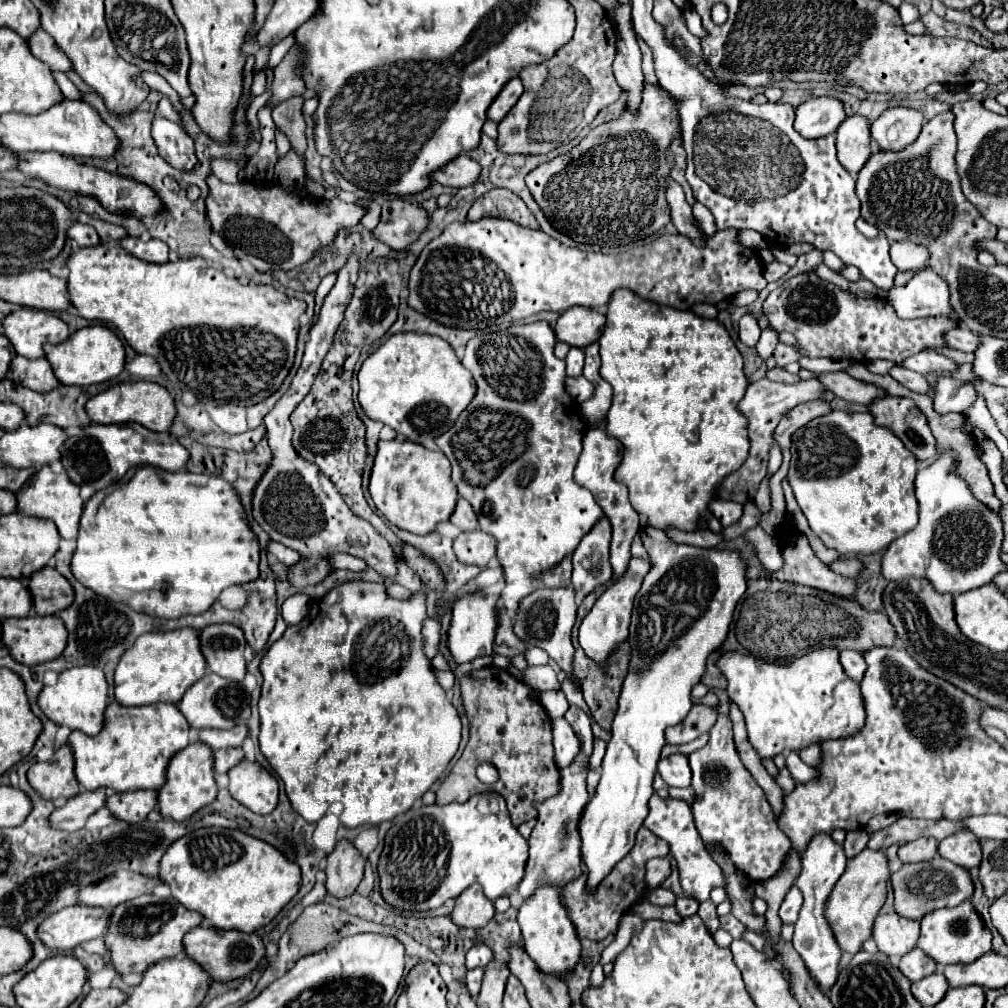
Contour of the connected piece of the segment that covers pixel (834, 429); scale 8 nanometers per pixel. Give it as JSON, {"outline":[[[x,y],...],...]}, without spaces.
{"outline":[[[830,412],[826,416],[814,418],[810,420],[810,424],[798,428],[798,432],[794,432],[792,436],[792,462],[790,462],[790,472],[788,472],[788,482],[794,490],[794,496],[798,500],[800,510],[804,512],[810,528],[820,536],[820,540],[824,542],[824,546],[834,548],[840,554],[854,554],[854,556],[864,556],[864,554],[874,554],[884,550],[892,540],[900,538],[902,534],[910,532],[916,524],[918,524],[918,502],[914,496],[914,476],[916,476],[916,458],[914,454],[910,454],[902,440],[896,438],[888,428],[884,426],[876,426],[874,418],[870,412]]]}

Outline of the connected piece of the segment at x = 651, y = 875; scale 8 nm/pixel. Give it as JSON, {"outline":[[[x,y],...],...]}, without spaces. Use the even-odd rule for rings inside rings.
{"outline":[[[670,856],[652,858],[646,864],[646,884],[652,888],[662,886],[662,882],[670,876]]]}

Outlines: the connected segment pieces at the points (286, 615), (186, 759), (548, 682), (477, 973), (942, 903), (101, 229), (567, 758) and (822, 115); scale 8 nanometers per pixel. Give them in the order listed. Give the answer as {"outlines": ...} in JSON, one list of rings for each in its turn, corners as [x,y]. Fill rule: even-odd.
{"outlines":[[[[294,594],[282,604],[282,618],[286,624],[298,624],[306,618],[310,608],[310,596]]],[[[194,742],[194,744],[186,746],[168,764],[166,784],[158,792],[160,814],[168,816],[168,818],[174,818],[174,820],[186,820],[196,810],[208,806],[218,794],[214,774],[216,774],[214,772],[214,750],[206,748],[206,744],[202,744],[202,742]]],[[[530,666],[528,670],[524,670],[524,682],[528,686],[538,688],[540,692],[546,690],[560,690],[560,682],[556,680],[556,672],[550,666]]],[[[474,968],[474,970],[468,970],[466,972],[466,986],[470,990],[470,996],[476,998],[478,992],[480,992],[480,984],[482,984],[482,974],[484,970],[482,968]]],[[[940,856],[934,860],[914,862],[914,864],[902,864],[898,872],[890,876],[892,890],[894,890],[894,910],[900,916],[922,920],[928,912],[934,912],[938,908],[952,908],[960,902],[968,900],[974,892],[974,884],[970,880],[970,874],[966,868],[960,868]]],[[[90,216],[90,226],[96,228],[96,232],[98,232],[98,236],[102,240],[114,240],[114,242],[118,242],[118,240],[122,240],[122,238],[128,236],[126,228],[122,228],[118,224],[104,222],[104,220],[98,220],[98,218],[92,218],[92,216]]],[[[564,718],[552,720],[552,734],[554,734],[554,762],[558,764],[558,768],[566,768],[576,760],[580,752],[578,738],[574,736],[574,730],[570,728],[570,724],[566,724]]],[[[810,98],[796,108],[794,128],[804,138],[822,138],[836,132],[846,118],[842,102],[836,98]]]]}

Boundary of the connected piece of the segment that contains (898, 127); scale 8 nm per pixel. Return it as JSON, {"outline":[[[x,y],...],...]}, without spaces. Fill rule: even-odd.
{"outline":[[[888,108],[870,126],[880,150],[898,152],[910,146],[922,130],[922,114],[910,108]]]}

